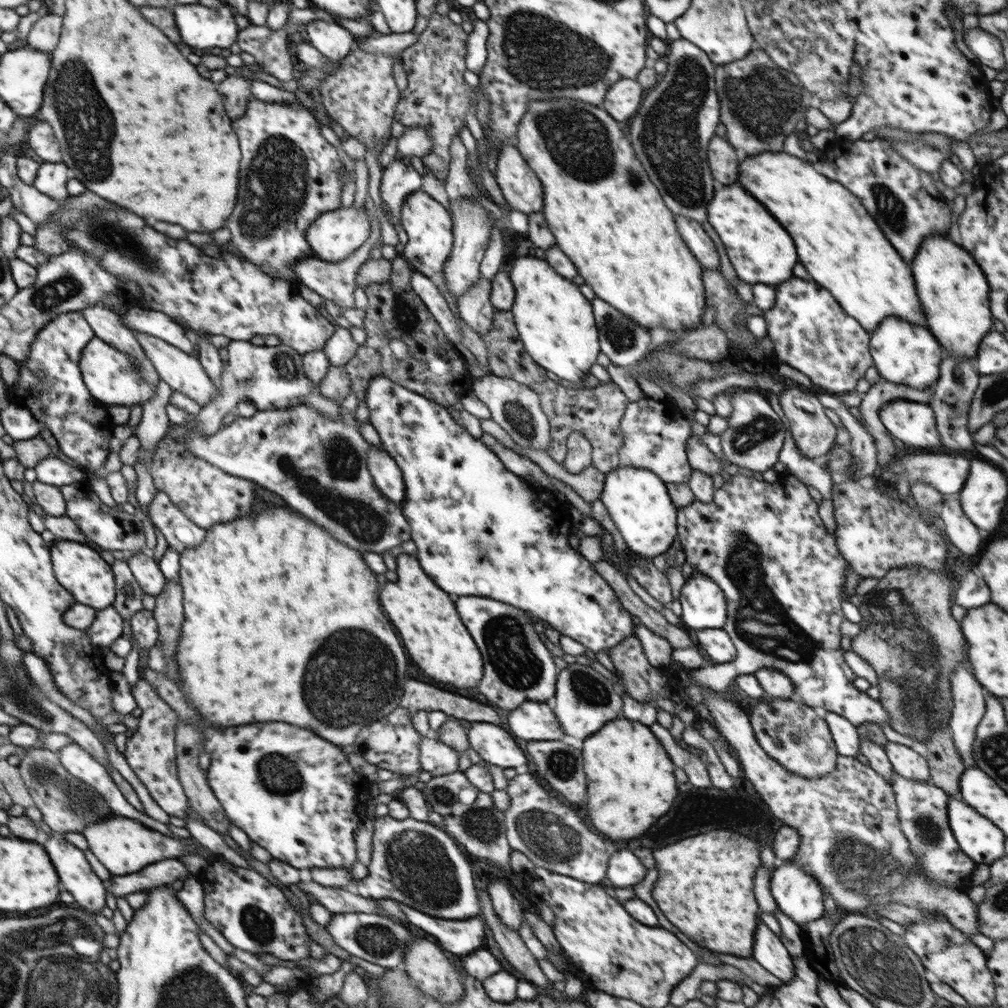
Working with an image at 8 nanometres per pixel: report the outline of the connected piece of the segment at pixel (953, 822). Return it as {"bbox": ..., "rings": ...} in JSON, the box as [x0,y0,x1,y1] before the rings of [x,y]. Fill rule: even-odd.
{"bbox":[948,796,1006,865],"rings":[[[949,796],[948,818],[950,828],[953,830],[953,835],[956,837],[960,848],[966,856],[976,861],[977,864],[990,865],[1004,856],[1004,842],[1006,842],[1004,832],[1001,832],[1000,828],[996,828],[991,820],[968,806],[960,796]]]}

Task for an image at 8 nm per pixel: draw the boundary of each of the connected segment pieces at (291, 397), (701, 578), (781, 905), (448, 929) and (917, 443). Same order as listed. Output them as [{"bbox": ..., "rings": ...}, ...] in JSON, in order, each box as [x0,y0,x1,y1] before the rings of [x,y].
[{"bbox":[166,341,318,435],"rings":[[[230,341],[228,348],[229,361],[224,364],[221,374],[221,395],[212,399],[208,406],[204,406],[201,412],[194,416],[176,408],[171,403],[166,406],[166,414],[173,423],[193,422],[203,434],[213,435],[222,417],[229,413],[236,413],[240,400],[250,400],[258,411],[286,411],[300,406],[303,400],[318,390],[311,384],[303,369],[303,355],[292,347],[282,343],[276,346],[254,346],[250,341]]]},{"bbox":[679,571,727,633],"rings":[[[694,571],[684,579],[679,600],[682,605],[681,626],[691,633],[706,628],[723,629],[727,620],[727,600],[723,590],[709,576]]]},{"bbox":[770,862,825,925],"rings":[[[778,862],[770,884],[777,908],[798,925],[818,920],[825,913],[822,885],[796,863]]]},{"bbox":[399,902,484,954],"rings":[[[401,902],[399,905],[402,912],[406,913],[410,925],[432,934],[434,938],[438,938],[438,944],[442,944],[442,948],[454,954],[468,954],[476,950],[484,940],[484,922],[481,913],[468,918],[465,923],[451,923],[448,919],[430,916]]]},{"bbox":[878,399,940,448],"rings":[[[896,399],[878,411],[887,431],[910,448],[940,446],[939,432],[933,409],[929,404]]]}]

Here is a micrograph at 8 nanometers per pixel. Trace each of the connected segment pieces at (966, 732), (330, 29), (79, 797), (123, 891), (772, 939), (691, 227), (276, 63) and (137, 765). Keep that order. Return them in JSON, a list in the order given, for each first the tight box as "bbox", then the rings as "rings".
[{"bbox":[948,664,987,767],"rings":[[[959,664],[956,671],[950,675],[952,706],[948,725],[956,751],[960,753],[966,767],[975,766],[974,758],[970,753],[972,753],[977,726],[987,706],[984,704],[984,690],[974,678],[964,664]]]},{"bbox":[305,20,354,64],"rings":[[[315,20],[305,25],[309,43],[333,64],[341,63],[354,48],[353,34],[339,24],[328,20]]]},{"bbox":[19,749,115,835],"rings":[[[30,749],[19,756],[20,774],[30,796],[43,814],[43,821],[54,833],[65,835],[80,832],[89,824],[98,822],[115,812],[105,803],[104,797],[89,784],[69,773],[59,760],[59,754],[46,749]]]},{"bbox":[108,858,191,898],"rings":[[[168,858],[160,860],[158,863],[151,864],[144,870],[136,872],[134,875],[116,876],[112,875],[109,880],[108,891],[114,895],[115,898],[124,896],[124,898],[131,893],[147,892],[149,889],[155,887],[162,887],[163,885],[180,883],[191,877],[186,867],[178,858]]]},{"bbox":[752,922,795,983],"rings":[[[763,922],[758,924],[752,957],[784,983],[791,982],[795,977],[793,957],[781,939]]]},{"bbox":[675,216,720,271],"rings":[[[676,216],[675,220],[682,240],[692,250],[692,254],[698,258],[702,267],[716,271],[720,270],[720,258],[718,258],[716,246],[710,240],[710,236],[702,230],[702,226],[694,220],[684,218],[684,216]]]},{"bbox":[237,25,293,83],"rings":[[[248,25],[239,29],[237,43],[244,52],[252,54],[265,72],[284,83],[293,81],[293,39],[286,30],[272,30],[268,25]]]},{"bbox":[123,679,189,818],"rings":[[[140,679],[131,690],[137,702],[137,707],[142,708],[139,716],[138,728],[131,738],[126,742],[126,750],[123,756],[136,773],[140,782],[148,789],[150,796],[158,803],[158,806],[167,812],[169,816],[187,818],[189,802],[186,800],[186,793],[183,786],[178,782],[178,772],[176,772],[176,752],[174,752],[174,728],[178,722],[176,712],[171,705],[167,704],[157,691],[146,682]]]}]

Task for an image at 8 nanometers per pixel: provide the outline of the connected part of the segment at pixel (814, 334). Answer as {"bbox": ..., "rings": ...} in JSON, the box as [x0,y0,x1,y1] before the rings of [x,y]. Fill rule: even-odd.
{"bbox":[759,278,874,395],"rings":[[[790,278],[774,286],[776,300],[770,310],[759,311],[767,324],[767,334],[771,338],[776,357],[805,374],[816,388],[828,393],[840,395],[855,390],[857,382],[864,378],[866,370],[873,366],[874,361],[869,348],[870,334],[861,324],[836,302],[831,292],[822,288],[816,281]]]}

